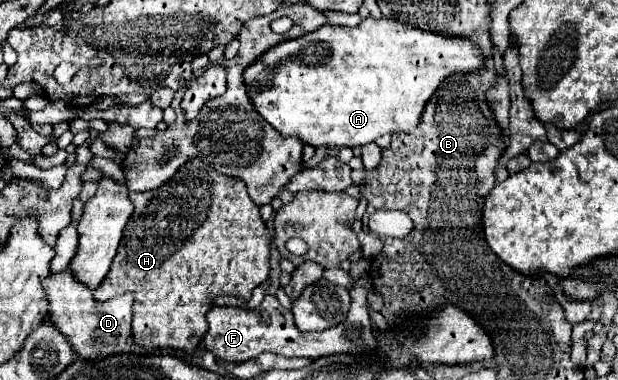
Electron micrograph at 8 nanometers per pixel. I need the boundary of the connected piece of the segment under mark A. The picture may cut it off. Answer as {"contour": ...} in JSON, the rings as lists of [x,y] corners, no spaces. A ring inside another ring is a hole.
{"contour":[[[363,19],[361,25],[357,27],[335,27],[335,25],[329,25],[325,23],[323,27],[315,29],[313,33],[307,33],[303,37],[297,37],[297,39],[287,39],[287,41],[281,41],[273,47],[269,47],[257,61],[253,61],[245,71],[243,71],[243,83],[247,87],[247,93],[249,93],[249,99],[255,107],[255,111],[269,123],[277,129],[277,133],[281,133],[283,137],[299,137],[303,143],[307,145],[313,145],[313,147],[327,147],[327,149],[333,149],[333,147],[363,147],[371,141],[375,141],[377,137],[381,135],[387,135],[387,133],[409,133],[417,127],[419,123],[419,117],[421,117],[421,111],[425,109],[425,103],[429,101],[429,97],[433,95],[433,91],[441,85],[441,79],[453,75],[453,73],[469,73],[469,71],[475,71],[477,67],[481,67],[483,59],[481,59],[481,49],[475,45],[475,43],[469,43],[467,39],[449,39],[445,35],[437,35],[437,33],[431,33],[431,31],[419,31],[419,29],[413,29],[409,25],[403,25],[399,21],[387,21],[387,19]]]}

